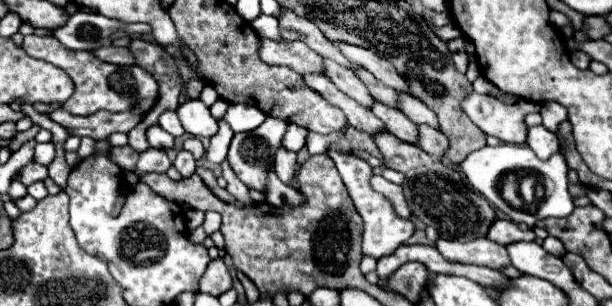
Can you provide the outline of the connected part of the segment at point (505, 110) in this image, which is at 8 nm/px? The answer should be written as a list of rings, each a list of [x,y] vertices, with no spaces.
[[[472,91],[462,101],[462,111],[486,135],[494,135],[502,143],[520,145],[526,141],[526,135],[528,135],[524,115],[540,111],[540,105],[536,105],[532,101],[520,101],[516,105],[504,105],[490,95],[480,95],[480,93]]]

